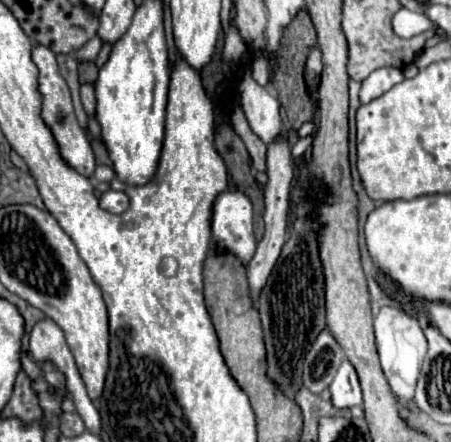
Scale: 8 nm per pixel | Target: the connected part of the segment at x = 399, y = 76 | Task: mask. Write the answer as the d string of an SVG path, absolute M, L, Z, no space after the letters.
M386 66L386 68L378 68L374 70L364 82L362 82L362 90L360 90L360 100L362 104L368 104L372 102L374 98L382 96L384 92L388 92L394 84L402 82L404 80L404 74L400 68L392 68L392 66Z

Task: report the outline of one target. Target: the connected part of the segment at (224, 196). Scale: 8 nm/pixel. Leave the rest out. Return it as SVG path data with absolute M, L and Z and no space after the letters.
M222 192L212 208L212 234L216 250L236 254L244 264L256 250L252 204L242 192Z

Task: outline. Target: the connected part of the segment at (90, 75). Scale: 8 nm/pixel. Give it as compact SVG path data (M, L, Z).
M88 62L88 64L80 64L80 82L94 82L98 76L98 68Z

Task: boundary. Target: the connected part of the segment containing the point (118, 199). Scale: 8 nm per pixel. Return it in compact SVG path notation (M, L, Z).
M108 190L102 194L100 198L100 206L108 212L114 212L114 214L122 214L126 208L128 208L128 196L126 192L118 192L118 190Z

